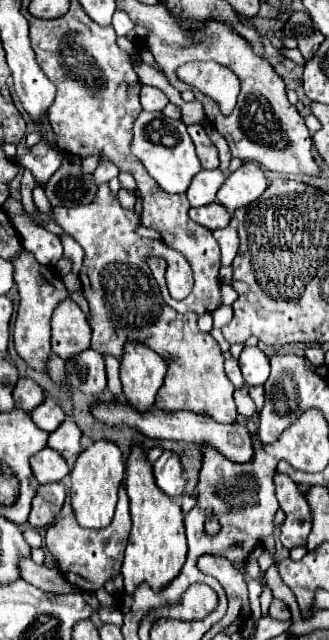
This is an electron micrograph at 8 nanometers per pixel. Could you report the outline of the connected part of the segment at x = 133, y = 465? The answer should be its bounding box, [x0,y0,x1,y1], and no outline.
[121,446,187,596]

